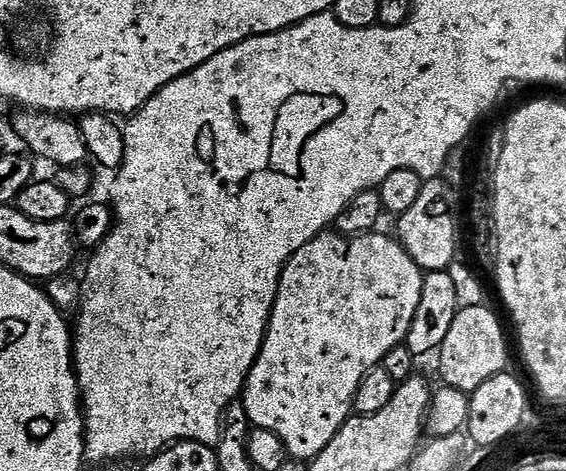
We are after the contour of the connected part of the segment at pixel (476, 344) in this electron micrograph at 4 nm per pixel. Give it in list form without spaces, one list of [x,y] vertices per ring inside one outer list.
[[[460,307],[453,317],[453,325],[437,352],[439,375],[446,386],[470,393],[485,385],[489,377],[508,370],[507,335],[489,307]]]

